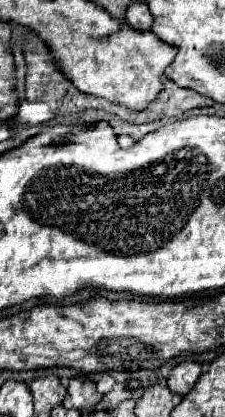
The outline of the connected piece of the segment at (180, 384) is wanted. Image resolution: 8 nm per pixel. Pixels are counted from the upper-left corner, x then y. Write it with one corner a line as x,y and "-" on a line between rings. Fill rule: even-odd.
180,362
168,376
168,388
174,392
174,394
188,394
190,388
196,384
196,380
200,378
200,364
196,362

